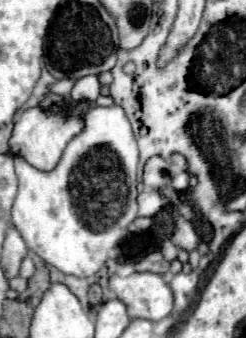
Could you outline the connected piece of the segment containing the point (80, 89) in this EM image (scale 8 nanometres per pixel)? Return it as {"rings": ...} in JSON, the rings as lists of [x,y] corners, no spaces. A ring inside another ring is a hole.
{"rings":[[[87,76],[87,78],[81,78],[75,82],[73,90],[71,90],[71,98],[73,100],[89,100],[89,102],[95,102],[97,96],[99,96],[99,80],[97,76]]]}

